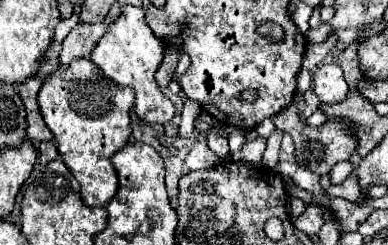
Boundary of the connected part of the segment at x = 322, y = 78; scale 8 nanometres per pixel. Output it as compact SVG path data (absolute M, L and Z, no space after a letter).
M327 63L319 65L313 73L313 89L323 103L337 103L343 101L349 87L343 79L343 71L337 63Z

